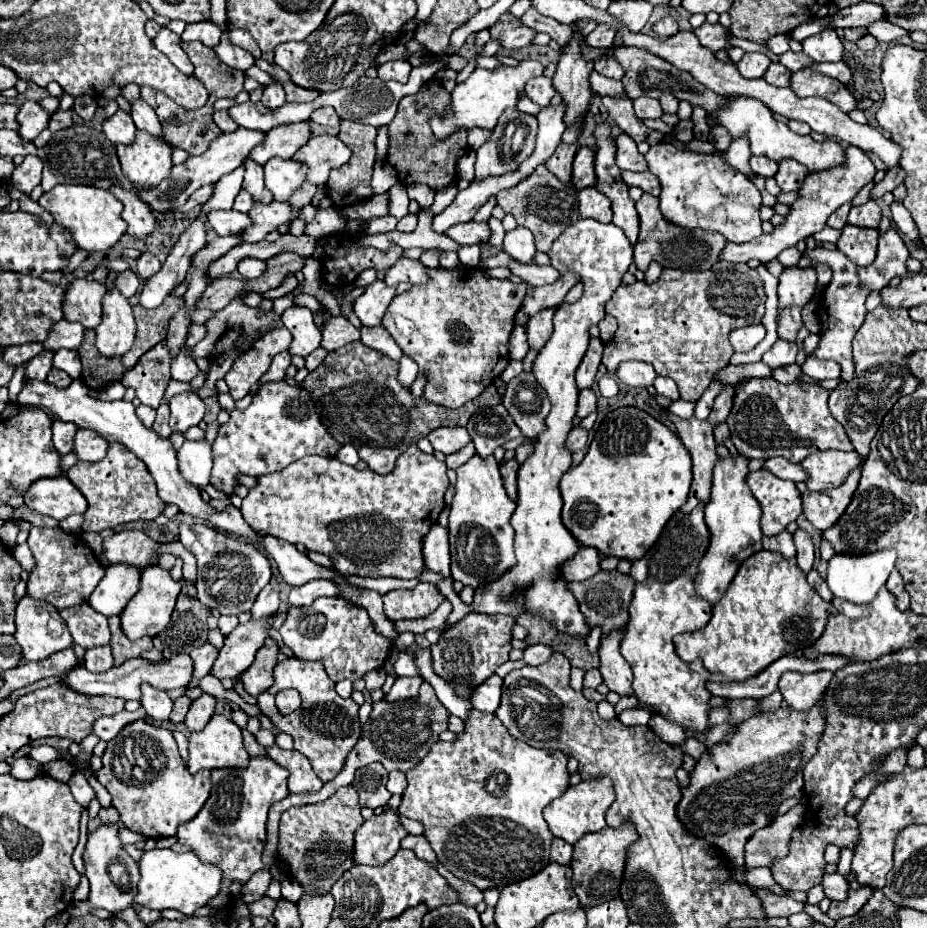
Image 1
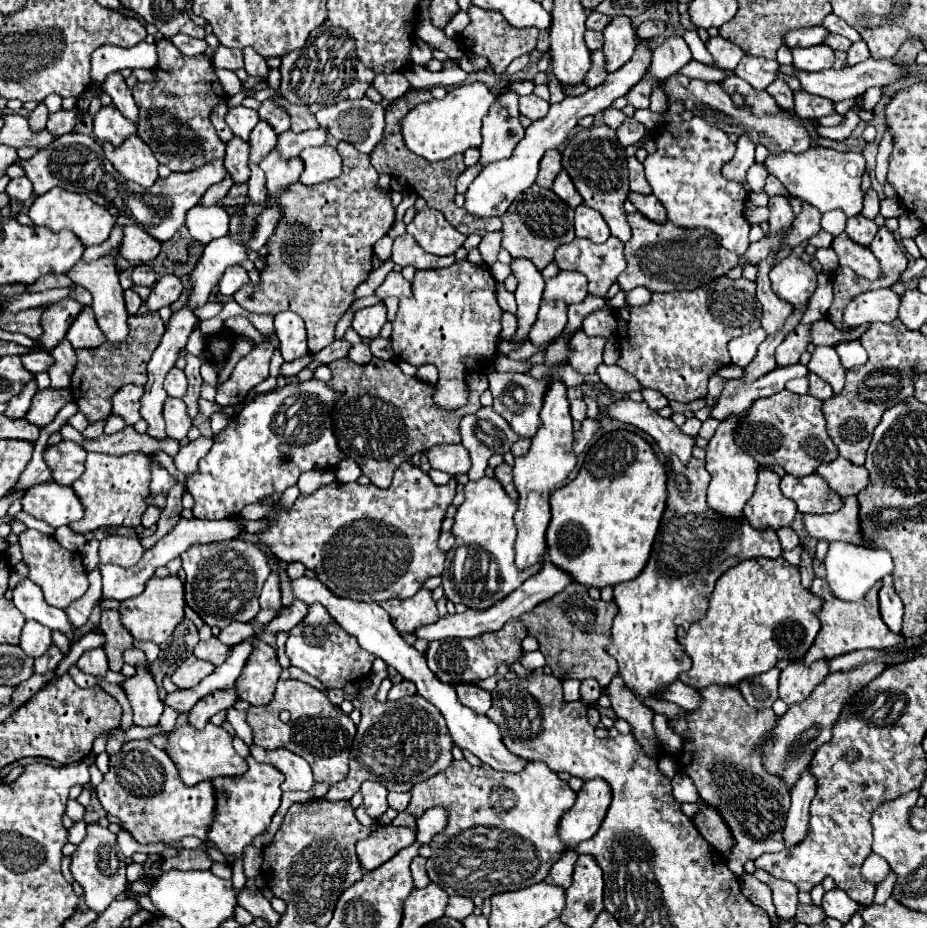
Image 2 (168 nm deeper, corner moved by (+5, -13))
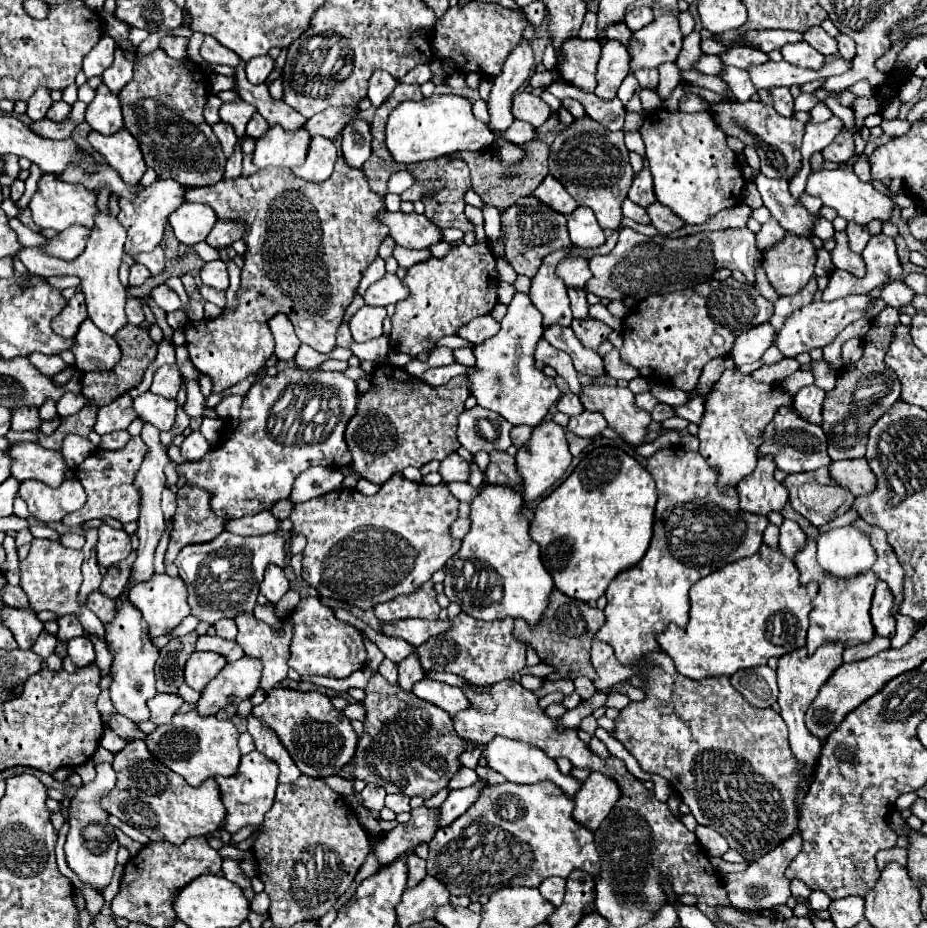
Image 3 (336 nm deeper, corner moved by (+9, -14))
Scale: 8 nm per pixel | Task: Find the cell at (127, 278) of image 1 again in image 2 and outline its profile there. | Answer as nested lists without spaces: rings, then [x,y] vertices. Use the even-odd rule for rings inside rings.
[[[126,289],[126,291],[124,291],[124,299],[126,299],[126,309],[128,309],[128,313],[130,313],[130,315],[138,313],[142,299],[140,299],[132,289]]]

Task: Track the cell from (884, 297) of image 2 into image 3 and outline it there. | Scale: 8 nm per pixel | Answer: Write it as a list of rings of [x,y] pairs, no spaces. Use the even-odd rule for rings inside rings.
[[[848,296],[848,298],[840,298],[840,300],[834,300],[834,302],[824,302],[824,300],[818,300],[818,302],[810,302],[808,306],[802,306],[800,310],[792,312],[782,330],[778,332],[776,336],[776,346],[778,350],[788,356],[788,358],[794,358],[796,354],[800,352],[810,352],[812,348],[824,348],[826,344],[830,344],[840,330],[844,330],[848,324],[852,324],[854,320],[858,318],[864,318],[864,312],[870,304],[870,296]]]

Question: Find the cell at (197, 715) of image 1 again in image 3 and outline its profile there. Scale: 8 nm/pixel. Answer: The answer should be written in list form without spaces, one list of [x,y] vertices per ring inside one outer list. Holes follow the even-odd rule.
[[[242,656],[236,662],[226,664],[226,668],[202,690],[202,696],[196,704],[200,716],[216,714],[228,704],[238,704],[244,698],[250,698],[260,684],[262,662],[250,656]]]

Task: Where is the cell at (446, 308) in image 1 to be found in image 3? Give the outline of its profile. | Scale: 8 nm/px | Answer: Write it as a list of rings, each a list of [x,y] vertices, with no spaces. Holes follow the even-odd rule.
[[[474,242],[472,246],[460,244],[444,258],[432,256],[426,262],[414,264],[408,268],[402,282],[408,286],[410,296],[396,304],[390,348],[410,356],[430,352],[438,338],[454,336],[458,328],[476,316],[488,314],[498,302],[496,288],[500,280],[496,272],[496,258],[486,242]]]

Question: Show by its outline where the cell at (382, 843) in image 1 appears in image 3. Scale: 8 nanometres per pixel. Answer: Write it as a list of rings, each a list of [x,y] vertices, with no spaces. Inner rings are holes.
[[[424,804],[416,810],[412,810],[412,818],[408,824],[396,826],[394,830],[386,832],[384,838],[374,846],[374,854],[382,866],[398,860],[400,856],[408,854],[418,844],[428,844],[438,826],[436,826],[436,810],[438,808],[426,808]]]

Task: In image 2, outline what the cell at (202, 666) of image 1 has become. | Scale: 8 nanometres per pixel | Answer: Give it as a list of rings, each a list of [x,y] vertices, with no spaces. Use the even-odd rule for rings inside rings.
[[[212,637],[212,639],[206,641],[206,643],[200,641],[200,643],[196,645],[196,649],[194,649],[194,655],[200,657],[200,659],[204,659],[204,661],[212,661],[212,665],[220,665],[222,661],[226,661],[228,651],[230,651],[228,645],[220,643],[216,637]]]

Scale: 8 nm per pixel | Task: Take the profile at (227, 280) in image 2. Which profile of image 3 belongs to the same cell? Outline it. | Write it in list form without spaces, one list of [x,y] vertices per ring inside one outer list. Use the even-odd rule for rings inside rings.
[[[222,260],[204,264],[204,268],[200,270],[200,278],[206,286],[212,286],[218,290],[228,288],[228,270],[226,270],[226,264]]]

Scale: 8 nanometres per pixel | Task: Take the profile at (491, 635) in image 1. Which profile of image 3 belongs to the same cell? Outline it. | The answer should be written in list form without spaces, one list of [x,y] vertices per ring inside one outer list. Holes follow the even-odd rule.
[[[460,612],[452,618],[452,626],[444,634],[430,638],[418,646],[416,652],[424,670],[452,672],[474,686],[492,686],[500,680],[512,678],[526,666],[526,646],[512,636],[512,622],[512,618],[484,622]]]

